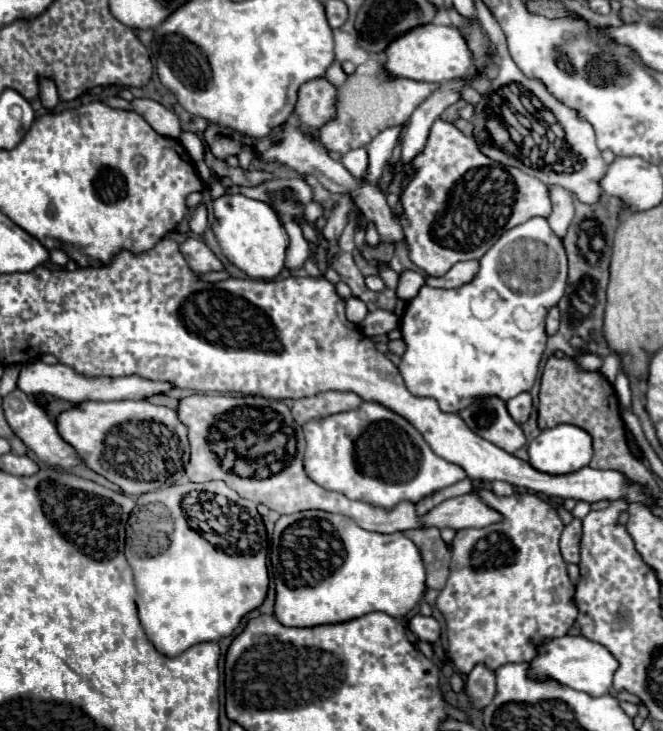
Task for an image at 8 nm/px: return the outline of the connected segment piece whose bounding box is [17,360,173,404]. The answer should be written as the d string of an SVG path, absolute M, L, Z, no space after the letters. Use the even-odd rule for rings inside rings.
M41 360L29 362L21 368L21 376L17 382L17 388L23 390L25 394L51 394L57 396L61 400L69 400L69 402L85 402L85 400L147 400L151 396L157 394L165 394L169 390L173 390L173 384L165 384L159 380L145 380L141 376L121 376L121 378L109 378L109 376L81 376L77 374L73 368L69 368L67 364L45 364Z

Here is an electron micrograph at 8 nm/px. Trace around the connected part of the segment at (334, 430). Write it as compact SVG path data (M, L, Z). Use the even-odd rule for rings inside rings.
M361 402L361 406L355 410L309 420L303 424L303 434L307 442L305 472L315 484L323 486L325 490L341 492L349 496L349 500L361 500L385 510L395 508L403 500L419 502L421 498L427 498L433 492L465 478L465 470L461 466L441 460L441 456L429 448L421 432L417 432L411 422L379 402Z

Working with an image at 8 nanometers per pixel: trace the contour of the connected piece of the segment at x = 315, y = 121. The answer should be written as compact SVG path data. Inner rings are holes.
M325 78L303 84L295 114L303 120L303 132L317 134L319 128L335 114L335 86Z

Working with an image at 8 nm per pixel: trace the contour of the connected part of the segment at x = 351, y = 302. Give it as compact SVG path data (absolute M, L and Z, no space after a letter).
M351 296L347 300L347 318L353 322L353 324L359 324L365 316L367 316L367 304L355 296Z

